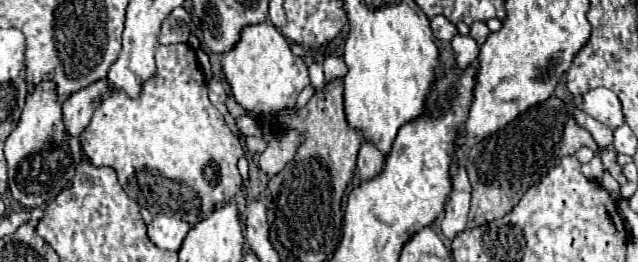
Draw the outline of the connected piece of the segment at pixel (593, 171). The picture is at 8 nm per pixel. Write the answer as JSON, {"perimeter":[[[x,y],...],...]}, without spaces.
{"perimeter":[[[596,151],[594,159],[586,165],[582,165],[582,173],[592,179],[592,181],[600,181],[602,175],[604,175],[604,165],[602,165],[602,159],[600,159],[600,151]]]}

